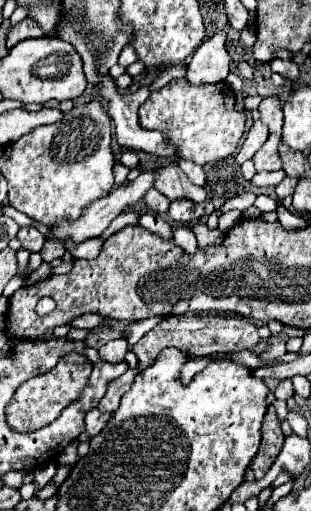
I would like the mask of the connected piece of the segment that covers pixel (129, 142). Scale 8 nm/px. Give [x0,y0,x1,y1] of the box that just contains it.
[101,76,177,158]

